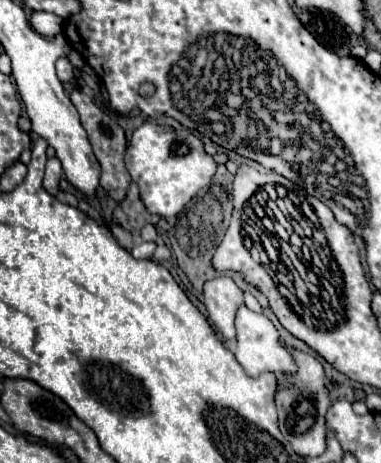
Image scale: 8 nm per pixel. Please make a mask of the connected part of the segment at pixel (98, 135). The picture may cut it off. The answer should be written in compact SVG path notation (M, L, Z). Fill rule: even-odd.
M73 91L71 93L71 103L75 105L75 109L79 111L81 115L81 123L89 135L89 141L93 145L93 153L95 157L99 159L101 163L101 187L111 195L111 199L115 203L121 203L125 197L127 197L127 189L131 185L131 175L125 167L125 161L123 161L123 155L125 155L125 149L127 149L127 139L125 139L125 131L119 127L117 119L103 113L93 101L91 97L87 97L85 93L81 91Z

